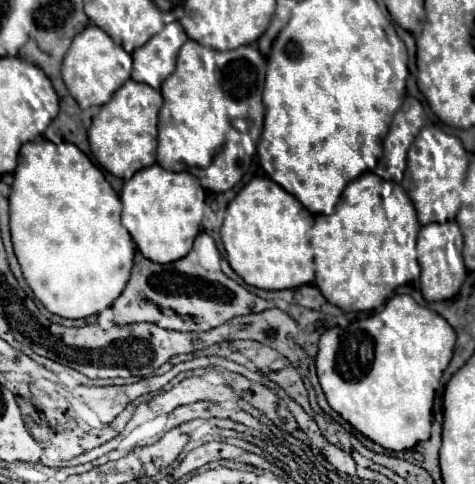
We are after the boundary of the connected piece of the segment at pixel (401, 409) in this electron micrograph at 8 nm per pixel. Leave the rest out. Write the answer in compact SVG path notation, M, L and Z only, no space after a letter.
M395 294L381 312L373 312L369 318L355 320L345 330L329 328L319 340L319 352L315 358L317 376L327 396L329 406L339 412L357 432L369 440L385 446L387 450L407 450L417 442L427 440L431 434L431 408L435 388L441 374L447 368L455 346L455 332L437 312L419 306L411 296Z

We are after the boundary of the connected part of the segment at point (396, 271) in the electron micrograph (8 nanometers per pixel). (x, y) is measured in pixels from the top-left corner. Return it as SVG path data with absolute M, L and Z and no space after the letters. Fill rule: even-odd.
M365 172L357 180L349 182L335 206L335 212L331 216L317 216L309 232L311 246L315 250L315 284L321 294L343 312L377 310L393 296L397 286L414 284L419 289L421 268L415 242L421 224L407 192L395 182L385 182L383 178L381 182L373 172Z

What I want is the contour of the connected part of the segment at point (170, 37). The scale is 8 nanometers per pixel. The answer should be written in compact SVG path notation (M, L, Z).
M179 22L163 26L163 30L155 34L155 38L133 52L131 78L159 90L161 82L175 70L175 58L183 42L187 42L187 34Z

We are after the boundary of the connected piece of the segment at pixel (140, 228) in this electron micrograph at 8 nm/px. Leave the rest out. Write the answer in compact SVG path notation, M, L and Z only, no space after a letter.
M159 164L143 168L123 184L121 202L123 226L129 230L139 252L153 262L167 264L183 258L191 250L195 236L201 232L205 190L189 172L163 170Z

